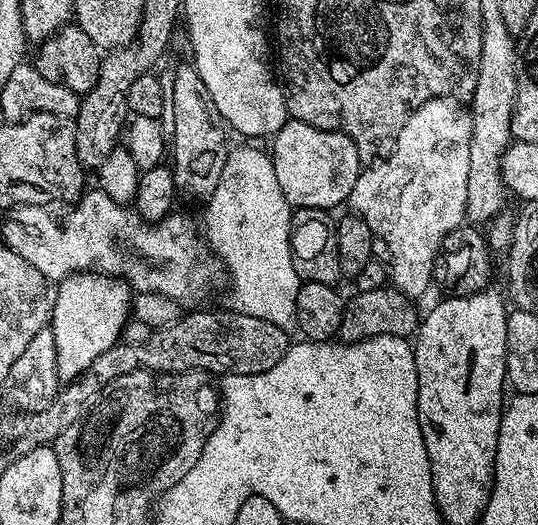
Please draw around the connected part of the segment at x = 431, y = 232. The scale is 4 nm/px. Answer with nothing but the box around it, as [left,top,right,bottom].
[346,99,472,293]

